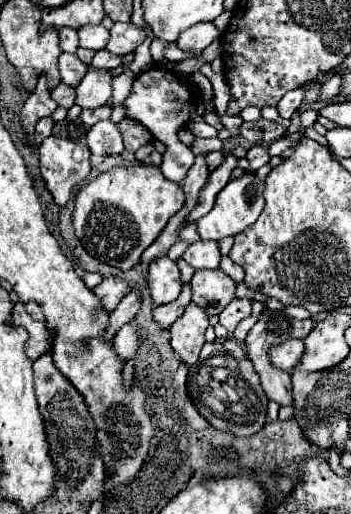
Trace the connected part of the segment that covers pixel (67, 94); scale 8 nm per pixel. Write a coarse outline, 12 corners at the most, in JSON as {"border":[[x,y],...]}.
{"border":[[59,83],[51,99],[59,107],[75,105],[75,89]]}

